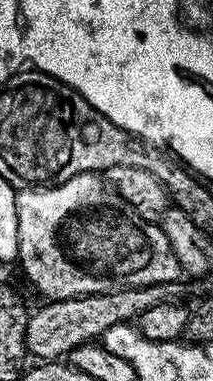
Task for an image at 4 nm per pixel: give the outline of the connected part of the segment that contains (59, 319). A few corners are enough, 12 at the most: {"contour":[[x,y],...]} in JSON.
{"contour":[[176,284],[49,301],[30,314],[26,352],[52,362],[147,307]]}

